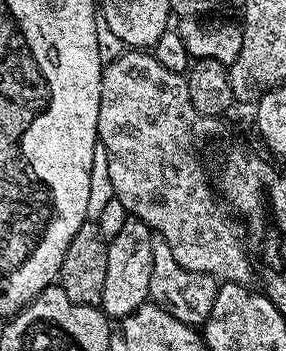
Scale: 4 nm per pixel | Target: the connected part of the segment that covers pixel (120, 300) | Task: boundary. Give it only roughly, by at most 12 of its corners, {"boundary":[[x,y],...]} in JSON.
{"boundary":[[128,217],[108,240],[100,310],[128,317],[150,299],[154,238]]}

